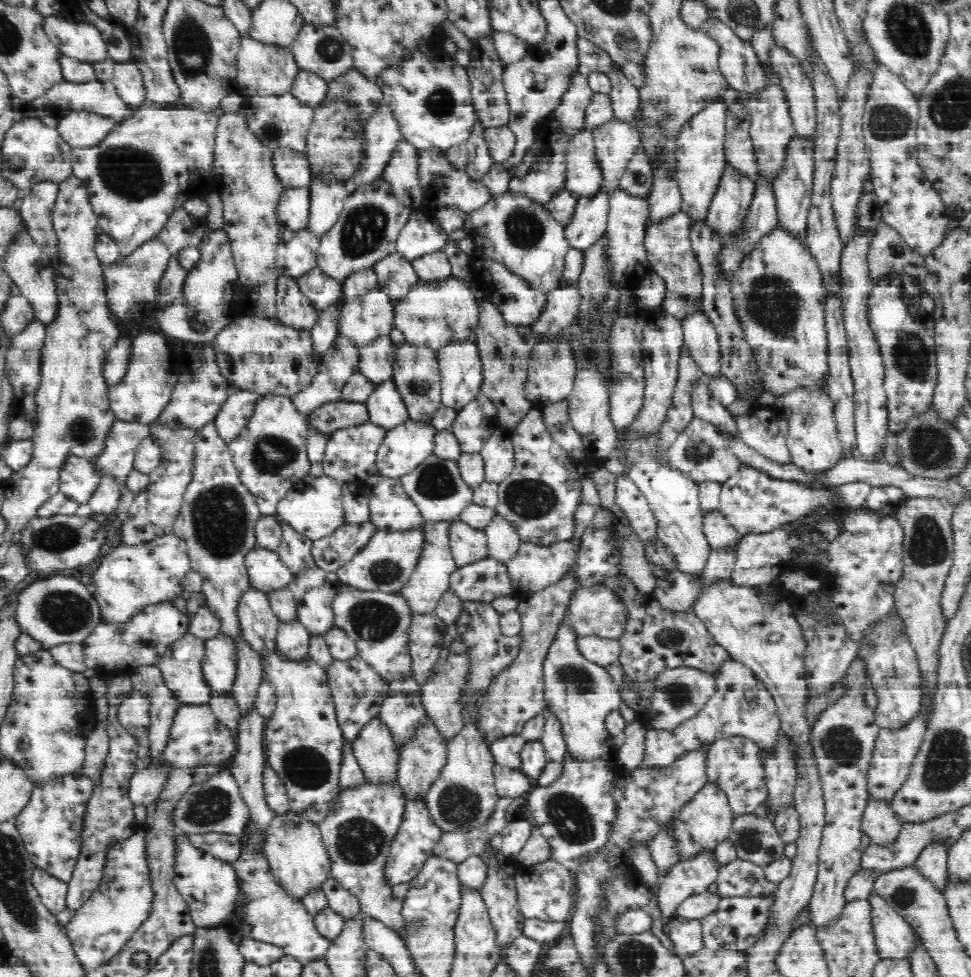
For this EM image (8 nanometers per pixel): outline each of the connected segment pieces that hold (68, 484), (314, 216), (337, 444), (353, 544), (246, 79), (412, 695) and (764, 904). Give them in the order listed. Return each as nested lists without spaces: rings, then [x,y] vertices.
[[[70,458],[60,476],[60,490],[79,506],[86,506],[90,504],[100,482],[101,476],[95,464],[79,458]]]
[[[313,178],[312,204],[310,204],[309,231],[322,238],[326,236],[339,219],[346,197],[350,193],[345,187],[324,187]]]
[[[372,422],[334,431],[326,446],[324,460],[321,462],[324,475],[341,482],[342,485],[361,482],[368,476],[376,476],[379,473],[376,466],[378,449],[382,446],[386,434],[388,434],[387,428]]]
[[[371,518],[360,524],[344,524],[333,534],[313,542],[312,555],[318,567],[335,573],[343,568],[378,532]]]
[[[243,38],[241,41],[237,68],[239,71],[238,93],[244,98],[280,95],[291,92],[301,72],[290,47],[266,44],[250,38]]]
[[[420,692],[392,693],[384,699],[378,716],[392,729],[398,749],[412,734],[427,712]]]
[[[774,889],[758,896],[722,898],[718,910],[701,920],[704,948],[712,950],[725,948],[736,951],[754,948],[774,928],[774,913],[772,913],[772,908],[776,904],[776,896],[778,896],[776,892],[777,889]]]

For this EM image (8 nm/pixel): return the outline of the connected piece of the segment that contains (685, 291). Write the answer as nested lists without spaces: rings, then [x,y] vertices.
[[[680,212],[674,218],[662,222],[662,224],[649,226],[648,223],[645,238],[648,261],[650,261],[653,272],[664,278],[665,286],[669,293],[676,294],[693,310],[686,313],[686,317],[701,310],[702,296],[704,294],[702,265],[696,258],[696,253],[691,249],[691,222],[690,215]]]

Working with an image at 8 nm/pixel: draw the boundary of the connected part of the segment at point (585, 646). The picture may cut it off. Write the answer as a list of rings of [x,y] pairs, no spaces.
[[[579,636],[578,648],[585,659],[606,668],[619,663],[622,655],[622,645],[616,640]]]

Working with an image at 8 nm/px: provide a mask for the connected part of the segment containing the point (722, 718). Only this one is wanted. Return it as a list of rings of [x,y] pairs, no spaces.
[[[732,660],[715,681],[716,692],[708,700],[704,711],[674,732],[647,730],[644,764],[665,767],[678,757],[708,746],[716,740],[732,736],[748,737],[761,750],[764,759],[780,744],[781,722],[773,698],[750,670]]]

